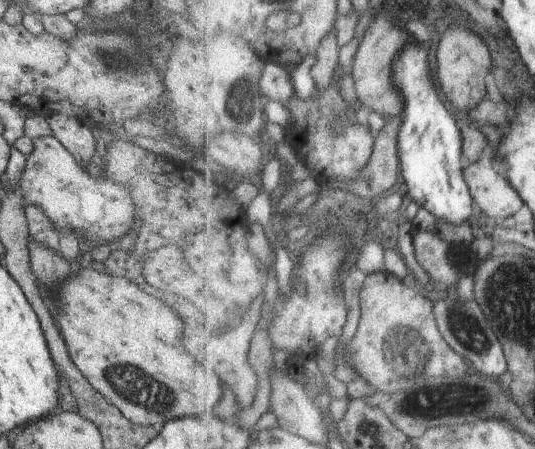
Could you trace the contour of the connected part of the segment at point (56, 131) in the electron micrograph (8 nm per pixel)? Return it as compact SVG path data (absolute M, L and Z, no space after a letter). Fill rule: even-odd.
M51 113L45 117L51 134L77 163L86 163L95 150L90 125L74 116Z

